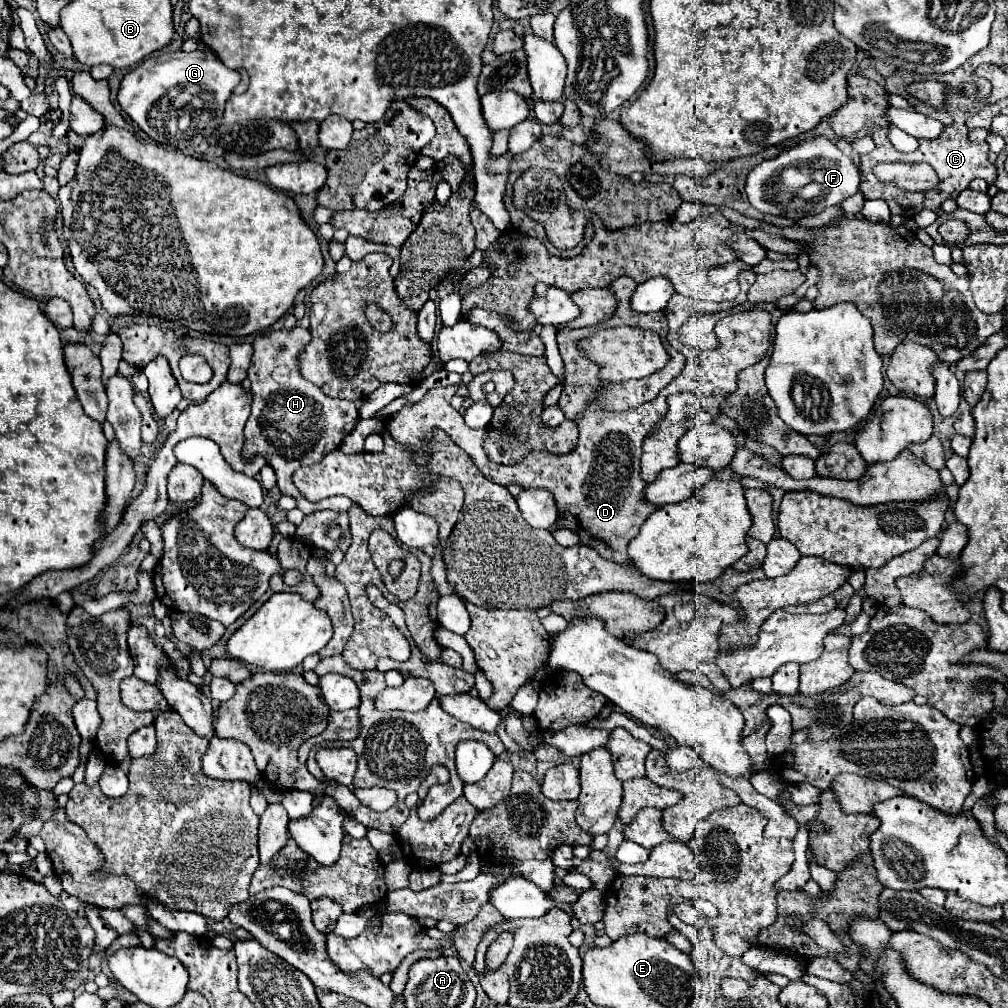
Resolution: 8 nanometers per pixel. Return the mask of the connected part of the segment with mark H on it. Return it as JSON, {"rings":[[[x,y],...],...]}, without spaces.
{"rings":[[[295,326],[291,330],[273,330],[269,334],[257,334],[253,340],[253,358],[251,358],[251,366],[249,366],[249,380],[251,380],[251,392],[253,392],[253,410],[251,416],[245,424],[245,442],[251,444],[253,452],[263,454],[267,464],[275,470],[277,474],[277,488],[281,490],[281,494],[289,494],[297,500],[297,508],[303,510],[305,514],[311,514],[315,510],[349,510],[353,506],[353,502],[347,496],[331,496],[325,498],[323,502],[309,502],[297,488],[293,488],[293,472],[301,466],[311,466],[323,460],[325,454],[337,450],[343,442],[343,438],[355,428],[357,420],[359,420],[359,412],[355,408],[355,404],[351,400],[335,400],[325,396],[315,384],[303,380],[303,376],[299,376],[299,366],[297,366],[297,356],[299,352],[309,344],[311,340],[311,332],[307,328]]]}

